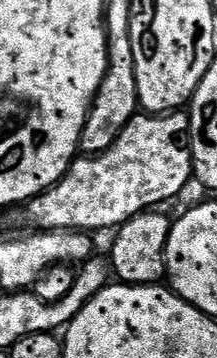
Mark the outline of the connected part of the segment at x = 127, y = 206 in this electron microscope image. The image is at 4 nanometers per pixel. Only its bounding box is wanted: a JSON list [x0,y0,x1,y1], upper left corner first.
[24,111,193,231]

